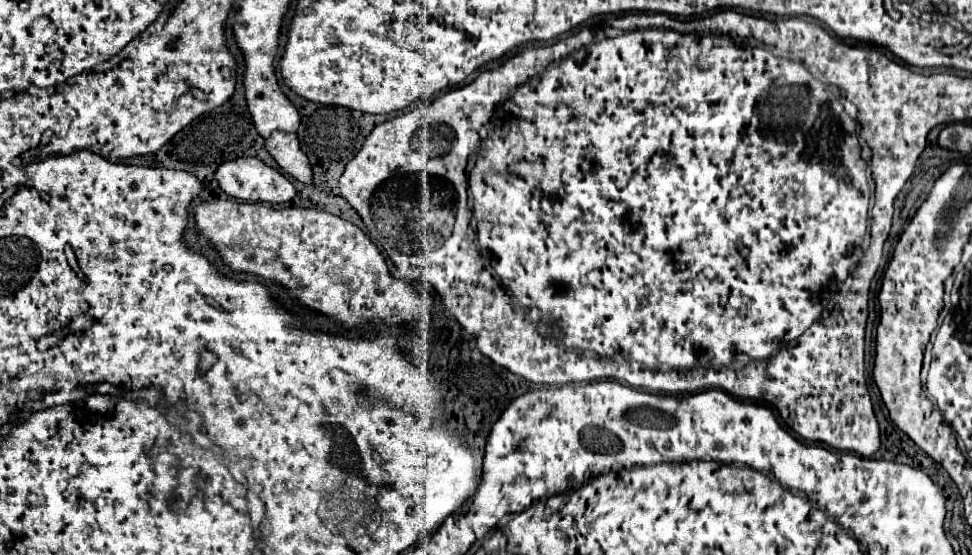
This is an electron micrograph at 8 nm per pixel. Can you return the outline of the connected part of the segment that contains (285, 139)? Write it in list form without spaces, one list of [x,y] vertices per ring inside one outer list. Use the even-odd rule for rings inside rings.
[[[274,131],[270,139],[266,139],[266,149],[286,175],[292,175],[294,179],[312,185],[312,167],[308,157],[300,149],[300,141],[296,133]]]

